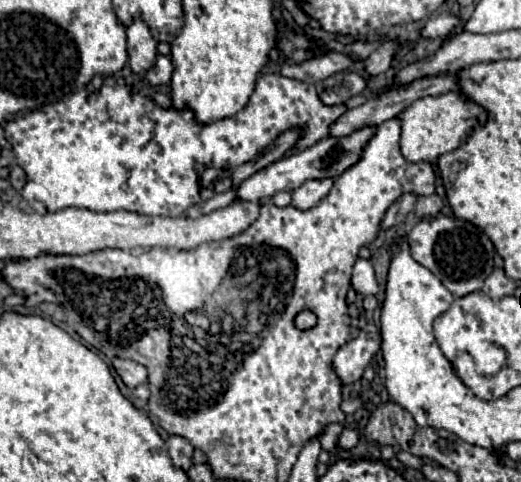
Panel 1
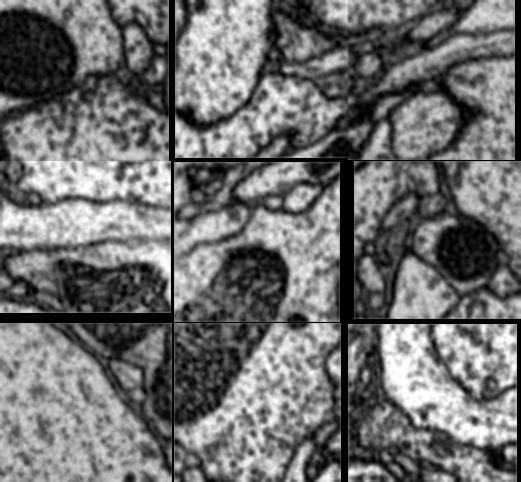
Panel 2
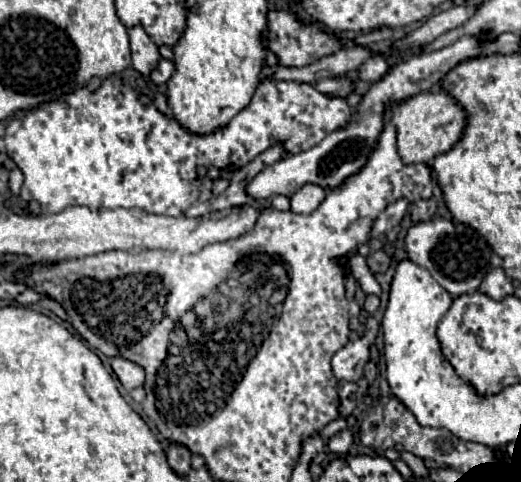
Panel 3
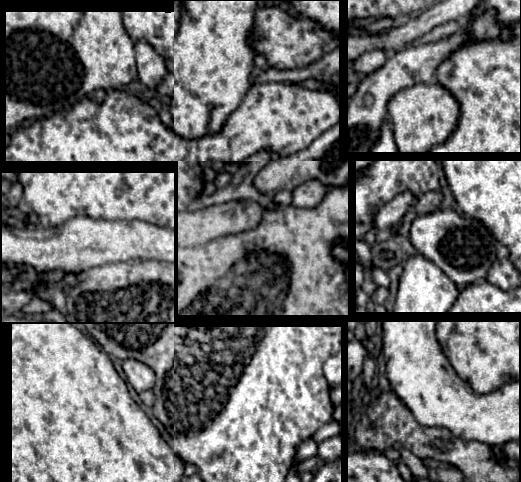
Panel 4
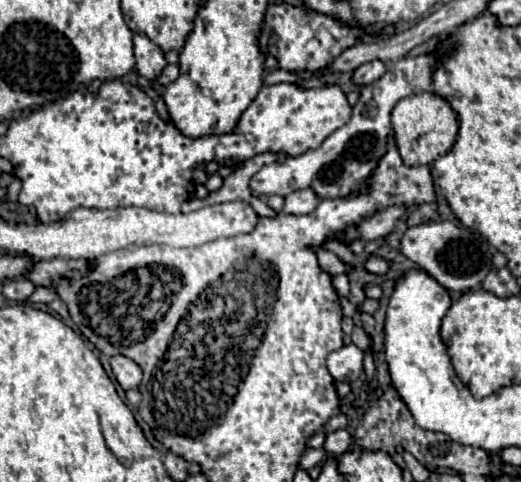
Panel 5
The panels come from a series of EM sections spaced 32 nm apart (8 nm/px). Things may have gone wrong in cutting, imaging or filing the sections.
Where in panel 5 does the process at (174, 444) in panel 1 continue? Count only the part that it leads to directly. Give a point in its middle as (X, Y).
(177, 467)

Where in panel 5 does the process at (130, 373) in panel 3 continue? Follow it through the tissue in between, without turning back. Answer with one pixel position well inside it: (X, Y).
(130, 375)

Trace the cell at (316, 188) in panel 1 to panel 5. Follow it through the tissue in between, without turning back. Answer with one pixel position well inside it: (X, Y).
(302, 203)

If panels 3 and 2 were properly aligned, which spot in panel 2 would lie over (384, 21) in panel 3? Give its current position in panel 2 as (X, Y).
(377, 20)

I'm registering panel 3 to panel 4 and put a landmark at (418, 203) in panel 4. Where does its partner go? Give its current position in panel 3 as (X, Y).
(410, 213)

